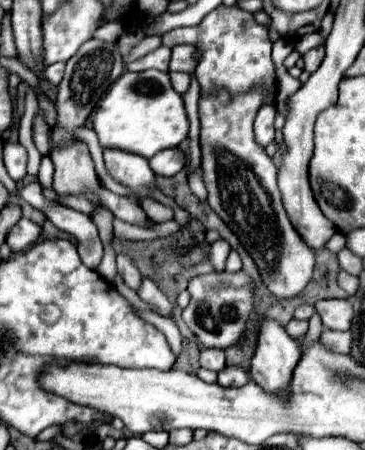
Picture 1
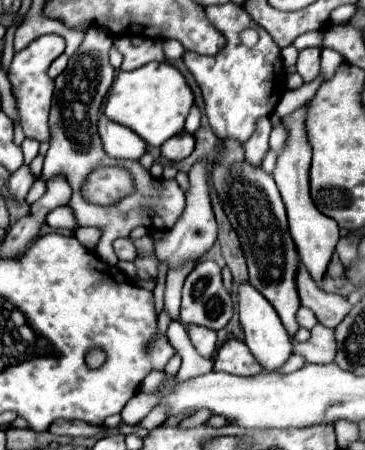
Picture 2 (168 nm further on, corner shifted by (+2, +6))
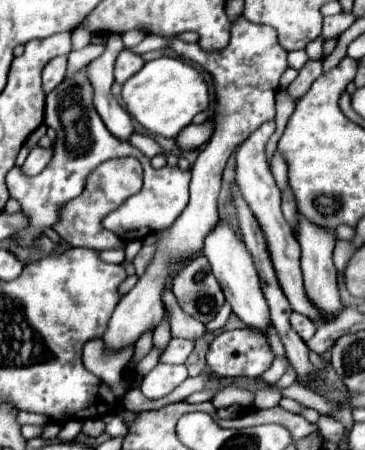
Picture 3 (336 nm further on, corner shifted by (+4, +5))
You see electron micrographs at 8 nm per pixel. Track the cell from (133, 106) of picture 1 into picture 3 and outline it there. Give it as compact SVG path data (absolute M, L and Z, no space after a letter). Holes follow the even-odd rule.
M160 57L148 61L134 77L122 85L122 103L126 111L150 133L162 137L176 137L180 129L192 123L192 117L208 107L208 85L202 75L174 57Z

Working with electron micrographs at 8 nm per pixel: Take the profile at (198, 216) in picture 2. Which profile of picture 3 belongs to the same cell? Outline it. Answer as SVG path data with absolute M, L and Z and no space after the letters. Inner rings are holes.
M238 17L232 21L232 37L226 49L222 51L206 52L198 43L182 41L176 35L169 37L170 49L184 61L192 61L200 65L210 77L214 85L214 133L206 147L198 153L198 159L192 165L192 179L190 179L190 203L180 213L180 217L174 221L172 227L158 233L156 239L156 253L146 269L146 273L140 277L136 287L126 293L106 329L104 343L110 349L122 349L126 345L134 345L136 339L146 331L154 329L162 315L162 289L166 289L168 281L176 273L176 269L186 263L190 257L198 255L202 251L206 235L214 231L218 225L218 211L216 211L216 199L220 191L220 179L222 169L230 157L230 153L242 145L254 133L264 121L274 119L274 97L278 93L280 77L286 63L286 51L280 47L276 29L268 25L256 25L246 21L244 17Z

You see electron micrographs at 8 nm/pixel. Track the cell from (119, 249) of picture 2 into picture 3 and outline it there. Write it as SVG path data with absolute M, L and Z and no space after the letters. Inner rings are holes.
M122 157L122 159L110 159L98 165L94 173L86 179L86 189L82 195L72 199L60 215L60 221L54 225L54 231L72 247L90 247L90 249L120 249L124 247L124 241L116 235L106 231L100 221L106 213L118 209L126 197L132 197L142 189L142 165L134 157Z

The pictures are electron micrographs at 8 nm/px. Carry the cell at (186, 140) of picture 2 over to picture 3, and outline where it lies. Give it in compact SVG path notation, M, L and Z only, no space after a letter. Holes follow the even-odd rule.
M206 121L202 125L188 125L186 129L182 129L182 133L176 137L176 145L180 151L192 151L198 149L202 143L206 143L212 135L212 121Z

